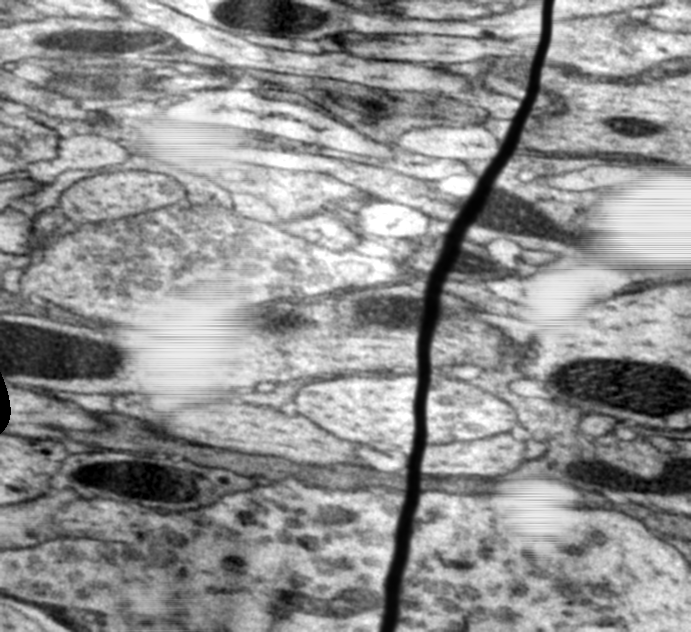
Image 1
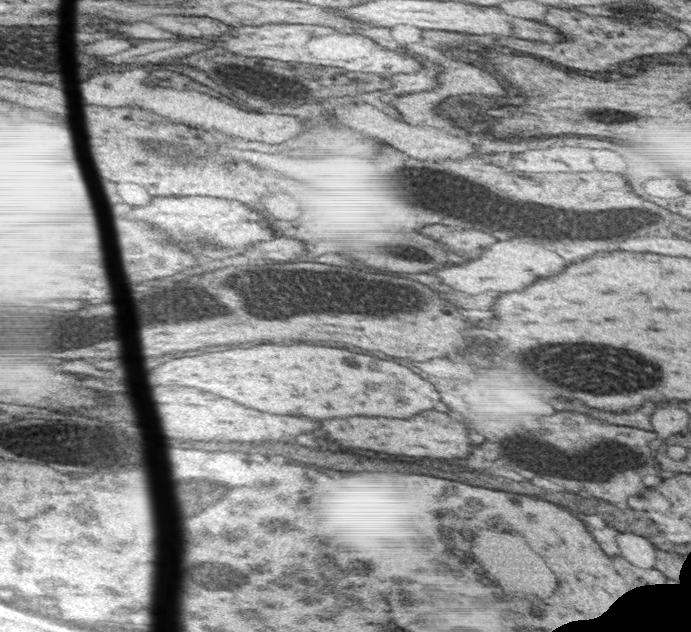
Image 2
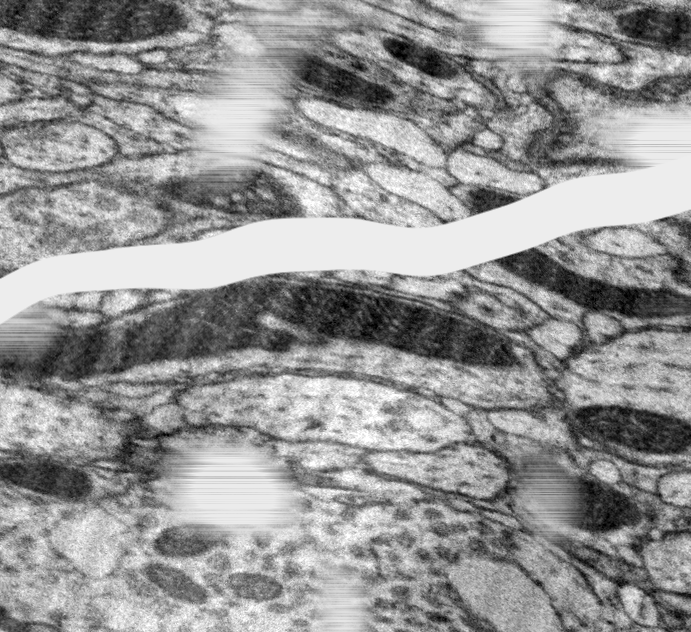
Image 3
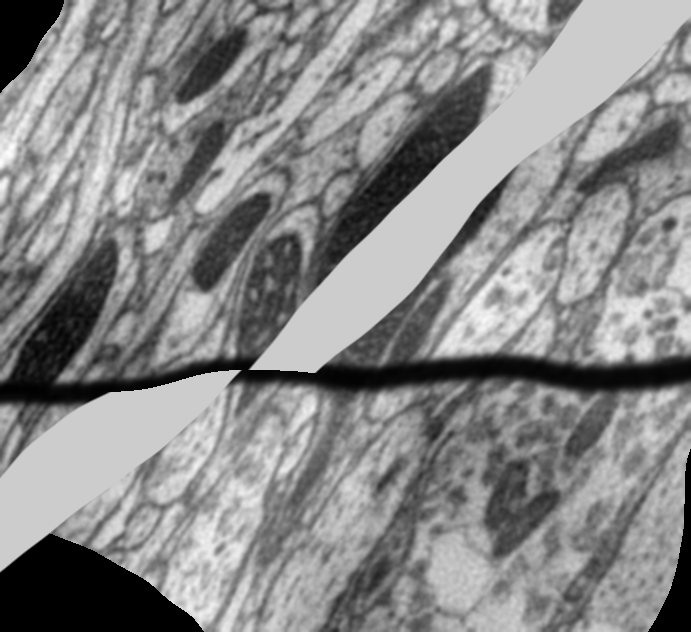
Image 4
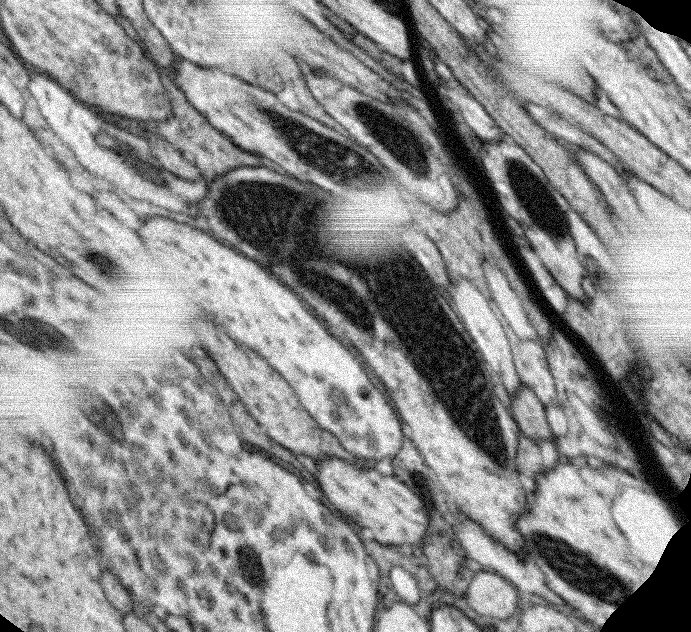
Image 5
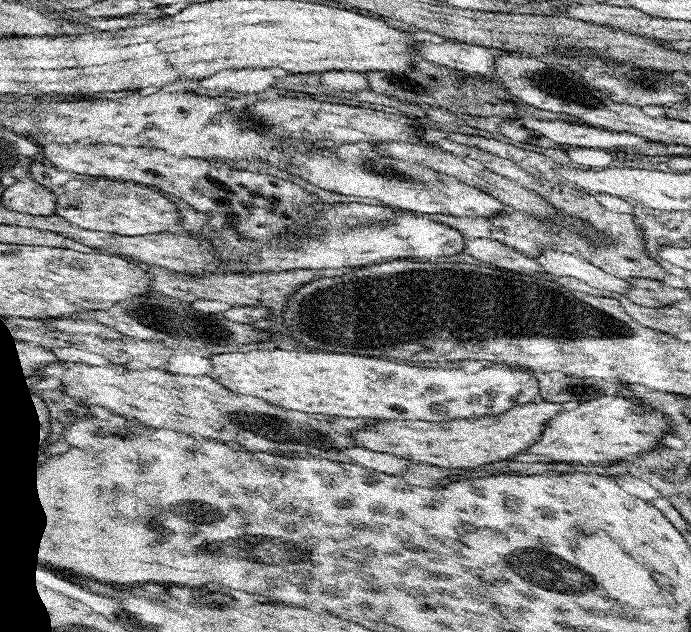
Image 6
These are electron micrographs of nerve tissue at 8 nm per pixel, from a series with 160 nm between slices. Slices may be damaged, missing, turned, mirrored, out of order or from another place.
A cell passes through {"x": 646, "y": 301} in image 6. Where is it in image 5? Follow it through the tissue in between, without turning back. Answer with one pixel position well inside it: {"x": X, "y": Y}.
{"x": 529, "y": 415}

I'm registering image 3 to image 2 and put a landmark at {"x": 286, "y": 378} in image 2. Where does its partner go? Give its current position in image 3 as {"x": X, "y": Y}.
{"x": 306, "y": 412}

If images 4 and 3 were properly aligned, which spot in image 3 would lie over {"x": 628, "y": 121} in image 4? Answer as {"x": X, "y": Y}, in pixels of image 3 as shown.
{"x": 592, "y": 457}

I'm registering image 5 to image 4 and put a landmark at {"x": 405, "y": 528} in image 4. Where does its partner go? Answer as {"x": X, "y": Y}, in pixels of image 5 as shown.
{"x": 42, "y": 264}

